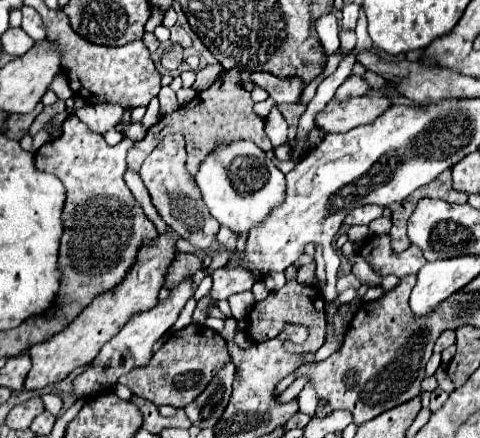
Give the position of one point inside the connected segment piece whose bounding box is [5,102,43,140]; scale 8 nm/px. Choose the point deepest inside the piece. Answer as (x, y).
(17, 124)

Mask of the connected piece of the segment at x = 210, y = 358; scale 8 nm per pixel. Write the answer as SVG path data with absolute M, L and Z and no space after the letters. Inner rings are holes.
M189 324L187 328L179 330L181 334L173 334L151 358L149 366L131 370L127 376L121 376L119 382L131 388L133 394L139 394L157 406L171 404L171 406L187 406L193 402L201 390L207 388L213 376L231 362L231 356L227 352L225 340L211 328Z

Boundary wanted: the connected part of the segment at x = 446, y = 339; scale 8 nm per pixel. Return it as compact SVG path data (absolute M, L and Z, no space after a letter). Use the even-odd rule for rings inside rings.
M445 330L435 342L435 352L443 352L451 344L455 344L455 330Z

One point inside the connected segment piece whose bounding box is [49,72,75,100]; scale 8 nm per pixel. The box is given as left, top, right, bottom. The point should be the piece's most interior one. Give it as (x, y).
(60, 86)

